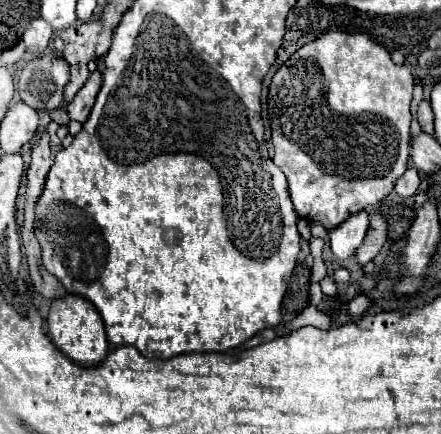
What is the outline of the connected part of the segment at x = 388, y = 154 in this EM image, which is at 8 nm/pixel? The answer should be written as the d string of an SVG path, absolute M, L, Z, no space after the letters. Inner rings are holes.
M326 32L322 34L318 40L304 44L302 48L298 48L274 74L272 84L270 84L270 92L268 92L268 116L270 116L270 128L272 128L272 144L274 144L274 164L286 174L288 178L288 188L290 188L290 198L292 204L298 212L300 218L310 220L310 222L318 222L322 224L326 230L332 230L336 226L340 226L348 216L364 210L366 206L372 206L376 202L380 202L384 196L388 196L394 190L394 182L406 172L408 168L408 142L410 142L410 102L412 102L412 88L414 88L414 78L412 72L406 66L396 66L390 58L390 52L376 44L372 38L368 38L362 32ZM322 78L328 78L328 84L322 84Z

